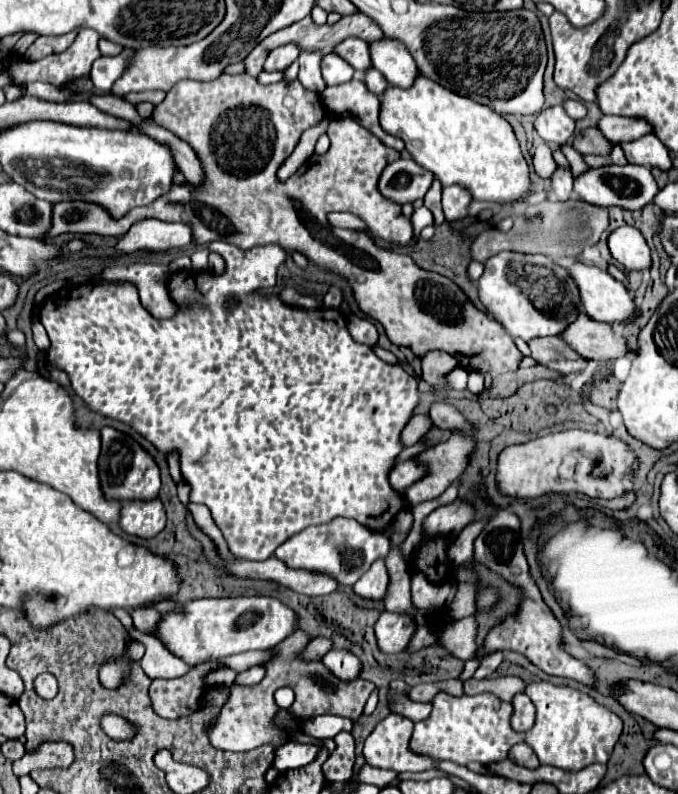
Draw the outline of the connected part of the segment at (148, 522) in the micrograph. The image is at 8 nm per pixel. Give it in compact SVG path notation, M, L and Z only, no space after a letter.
M159 498L123 502L119 524L127 534L153 538L161 528L165 528L165 508Z

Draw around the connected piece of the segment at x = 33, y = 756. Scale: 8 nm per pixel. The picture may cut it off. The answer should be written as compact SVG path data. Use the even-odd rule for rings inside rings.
M43 742L37 746L33 753L25 753L21 760L13 762L13 772L15 776L21 778L29 775L33 770L39 768L69 768L73 764L73 746L67 742Z

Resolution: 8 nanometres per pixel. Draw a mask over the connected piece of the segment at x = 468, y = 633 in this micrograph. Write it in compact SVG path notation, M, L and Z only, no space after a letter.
M469 616L469 618L463 618L463 620L455 620L451 622L445 630L443 630L443 636L441 636L441 644L457 654L457 658L461 660L467 660L471 658L473 652L477 652L477 644L475 644L475 630L477 630L477 624L475 620Z

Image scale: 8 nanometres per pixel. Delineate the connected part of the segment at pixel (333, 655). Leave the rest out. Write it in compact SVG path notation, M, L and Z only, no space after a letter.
M345 648L327 652L325 658L323 658L323 664L325 664L325 666L333 672L333 676L339 678L339 680L357 680L359 674L361 674L361 670L363 670L361 660L359 660L353 652L349 652L349 650L345 650Z

